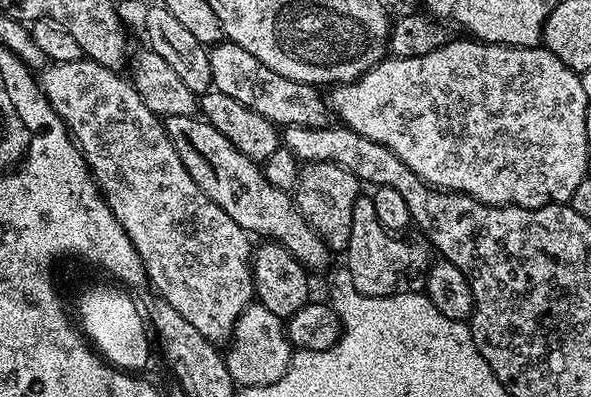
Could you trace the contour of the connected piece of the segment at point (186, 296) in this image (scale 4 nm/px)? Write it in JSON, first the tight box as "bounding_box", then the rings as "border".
{"bounding_box":[37,57,255,345],"border":[[[84,57],[68,63],[51,63],[38,72],[37,78],[44,97],[49,101],[49,105],[53,105],[55,112],[62,117],[63,123],[70,131],[75,144],[78,145],[80,153],[85,157],[87,168],[91,170],[91,175],[95,179],[95,184],[99,187],[99,192],[105,197],[109,209],[113,209],[113,217],[117,217],[117,221],[121,221],[121,229],[125,229],[129,241],[133,241],[133,245],[143,262],[145,275],[151,278],[152,285],[159,290],[160,296],[158,298],[173,309],[177,309],[177,313],[181,313],[181,317],[185,317],[185,321],[189,321],[189,325],[193,325],[193,329],[197,329],[197,333],[201,333],[201,337],[205,337],[216,345],[226,344],[235,331],[241,313],[255,299],[255,278],[251,268],[253,258],[252,236],[243,231],[241,225],[237,225],[237,221],[233,221],[233,217],[229,217],[229,213],[225,213],[225,209],[221,209],[221,205],[209,201],[209,197],[205,197],[205,193],[201,193],[201,189],[197,189],[197,181],[193,181],[193,177],[189,177],[189,169],[185,169],[185,165],[181,165],[181,157],[177,157],[177,149],[173,149],[173,141],[169,141],[164,120],[158,115],[154,115],[149,109],[149,105],[145,105],[145,101],[141,101],[141,97],[130,78],[123,76],[122,79],[121,76],[122,74],[119,71],[111,71],[105,65],[95,63],[92,59]]]}

